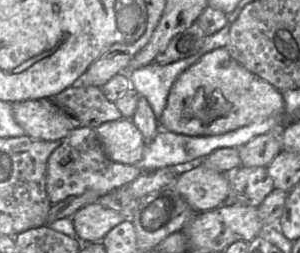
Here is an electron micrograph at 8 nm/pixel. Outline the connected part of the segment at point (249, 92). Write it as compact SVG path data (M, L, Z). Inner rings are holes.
M226 47L215 49L178 76L159 119L164 130L188 136L224 134L284 112L282 93L238 63Z

